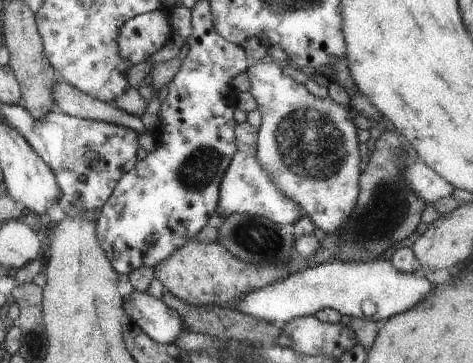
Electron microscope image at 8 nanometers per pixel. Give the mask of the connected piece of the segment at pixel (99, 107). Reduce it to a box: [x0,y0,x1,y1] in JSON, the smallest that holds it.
[53,80,147,136]

